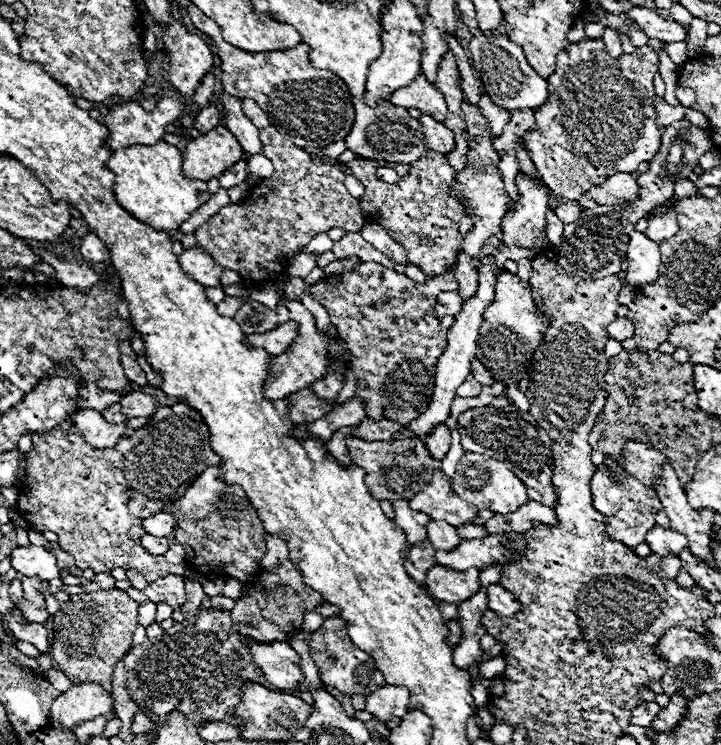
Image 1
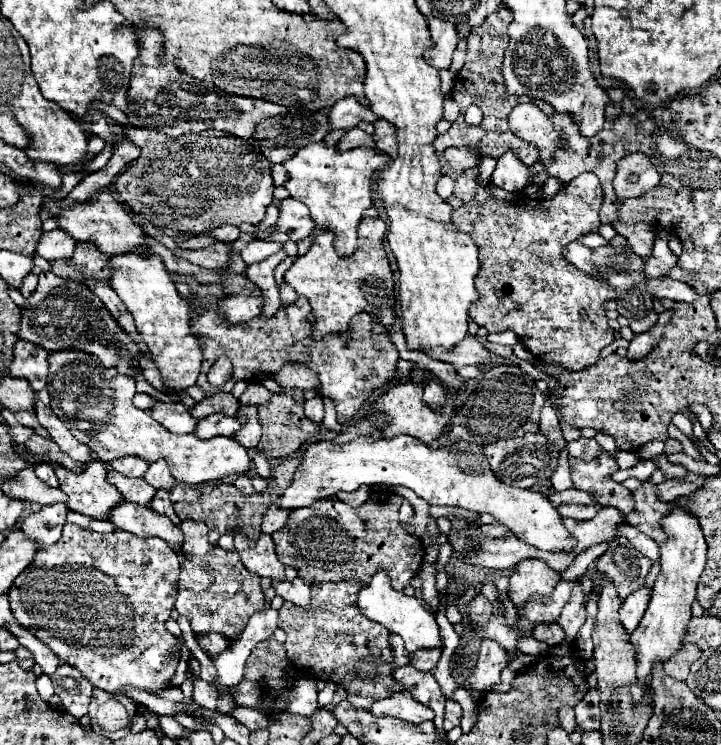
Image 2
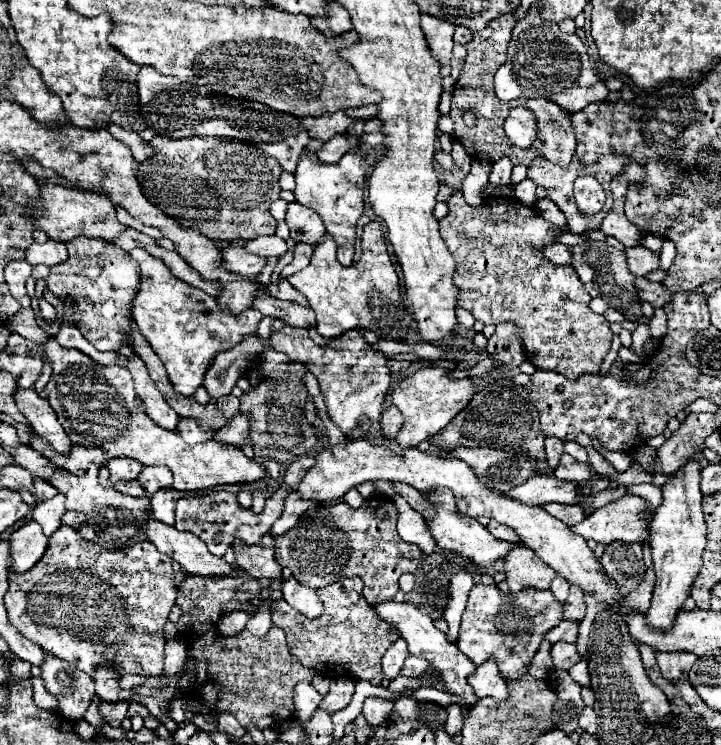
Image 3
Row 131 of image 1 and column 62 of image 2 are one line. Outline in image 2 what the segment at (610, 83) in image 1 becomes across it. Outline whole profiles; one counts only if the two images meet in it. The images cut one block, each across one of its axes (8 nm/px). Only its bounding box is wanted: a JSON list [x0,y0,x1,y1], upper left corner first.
[8,524,180,694]

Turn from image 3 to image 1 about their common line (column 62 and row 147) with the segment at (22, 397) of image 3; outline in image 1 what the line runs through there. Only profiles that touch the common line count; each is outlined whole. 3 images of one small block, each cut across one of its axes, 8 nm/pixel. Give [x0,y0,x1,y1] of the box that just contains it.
[418,114,454,154]

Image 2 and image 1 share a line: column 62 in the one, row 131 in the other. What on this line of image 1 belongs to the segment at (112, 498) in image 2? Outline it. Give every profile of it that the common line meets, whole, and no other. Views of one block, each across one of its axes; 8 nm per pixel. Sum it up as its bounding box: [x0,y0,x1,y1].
[452,98,510,258]

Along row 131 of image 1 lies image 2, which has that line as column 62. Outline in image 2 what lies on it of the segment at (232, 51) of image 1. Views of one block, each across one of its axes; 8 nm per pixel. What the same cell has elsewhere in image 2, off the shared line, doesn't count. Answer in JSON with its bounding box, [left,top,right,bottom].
[18,270,144,378]

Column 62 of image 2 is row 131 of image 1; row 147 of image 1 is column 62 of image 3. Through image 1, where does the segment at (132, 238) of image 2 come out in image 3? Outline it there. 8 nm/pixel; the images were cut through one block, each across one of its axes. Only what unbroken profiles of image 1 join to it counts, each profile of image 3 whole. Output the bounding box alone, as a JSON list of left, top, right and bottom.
[34,180,128,242]

